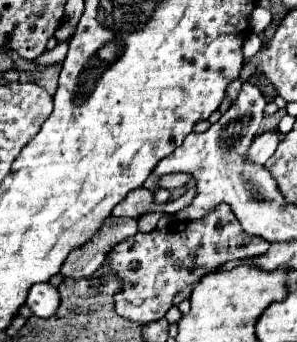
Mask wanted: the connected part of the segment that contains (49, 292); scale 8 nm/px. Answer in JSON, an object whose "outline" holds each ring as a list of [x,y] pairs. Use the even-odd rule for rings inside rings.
{"outline":[[[36,283],[32,285],[28,297],[26,297],[26,307],[38,317],[52,317],[60,305],[58,291],[50,283]]]}

